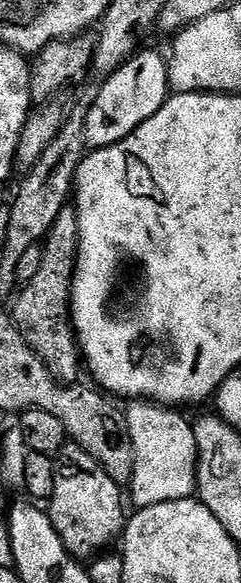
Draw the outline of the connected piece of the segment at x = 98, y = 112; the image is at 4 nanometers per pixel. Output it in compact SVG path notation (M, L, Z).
M144 49L136 53L131 61L125 63L106 79L107 82L99 90L91 111L86 111L87 137L93 140L96 147L112 146L129 135L135 133L137 127L145 124L149 116L153 116L163 107L169 97L167 67L168 63L159 54Z

